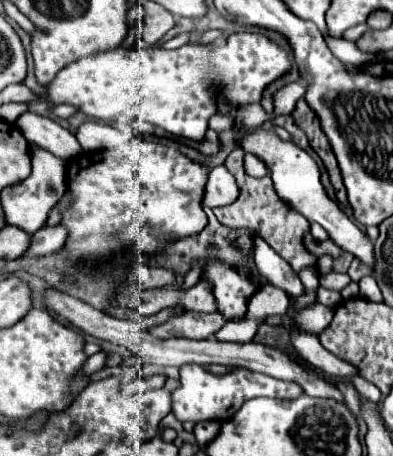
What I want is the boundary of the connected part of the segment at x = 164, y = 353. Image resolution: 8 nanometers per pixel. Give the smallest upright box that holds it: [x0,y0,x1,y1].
[135,338,345,402]

